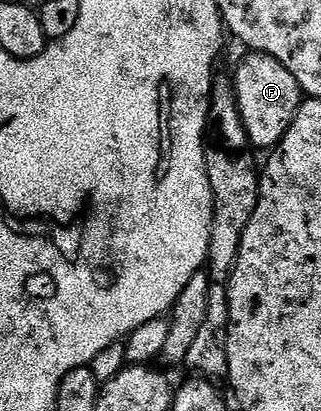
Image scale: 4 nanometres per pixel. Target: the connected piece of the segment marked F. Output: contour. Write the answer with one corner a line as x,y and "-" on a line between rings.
245,53
245,58
236,66
234,85
238,112
242,116
242,124
248,133
248,141
263,152
271,151
279,146
284,133
290,128
294,116
300,110
302,91
298,80
290,76
286,64
278,64
274,56

